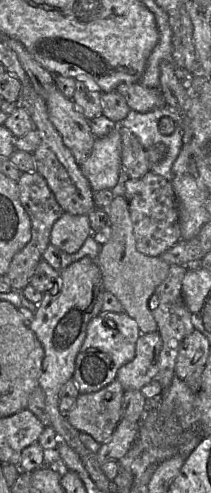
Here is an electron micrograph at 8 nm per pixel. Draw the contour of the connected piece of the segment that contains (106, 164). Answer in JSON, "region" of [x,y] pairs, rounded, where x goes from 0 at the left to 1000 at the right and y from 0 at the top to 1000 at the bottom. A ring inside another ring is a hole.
{"region":[[[564,254],[502,276],[455,280],[422,316],[374,335],[441,389],[526,385],[559,369],[578,341]]]}

